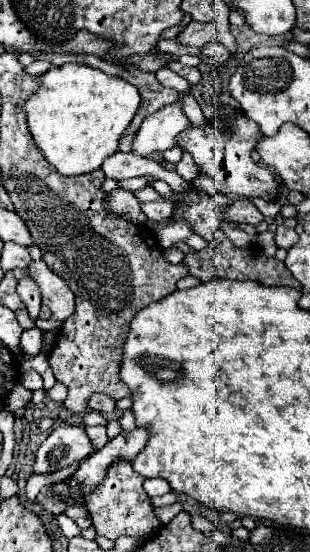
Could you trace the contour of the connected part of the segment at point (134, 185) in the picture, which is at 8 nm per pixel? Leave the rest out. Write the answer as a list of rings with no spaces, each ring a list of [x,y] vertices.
[[[140,176],[140,178],[132,178],[132,180],[122,180],[122,182],[120,182],[120,188],[130,190],[132,194],[136,194],[136,192],[138,192],[138,190],[142,190],[148,182],[150,182],[150,178]]]

